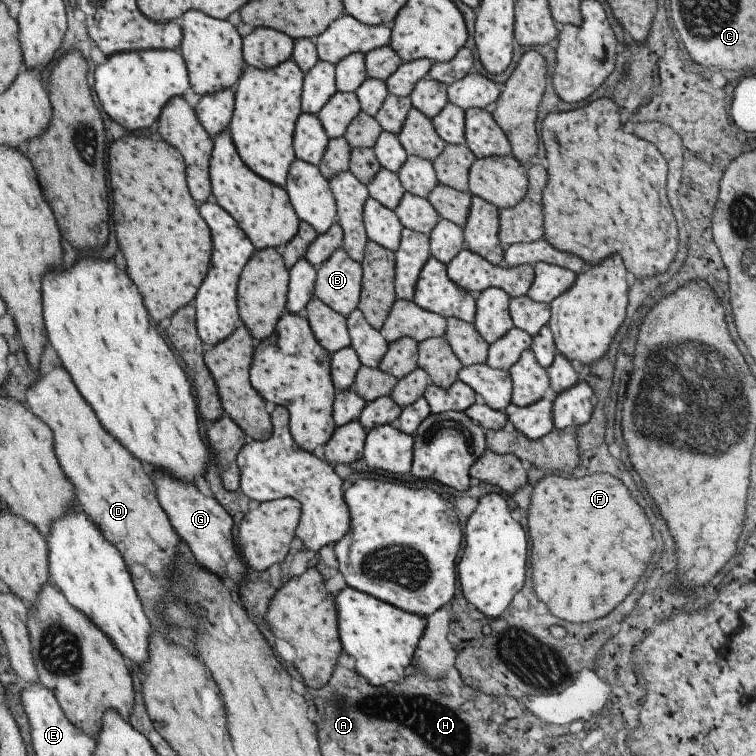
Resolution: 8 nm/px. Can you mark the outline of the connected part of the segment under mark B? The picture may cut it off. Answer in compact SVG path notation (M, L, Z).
M340 247L317 269L315 296L347 317L359 303L363 268Z

